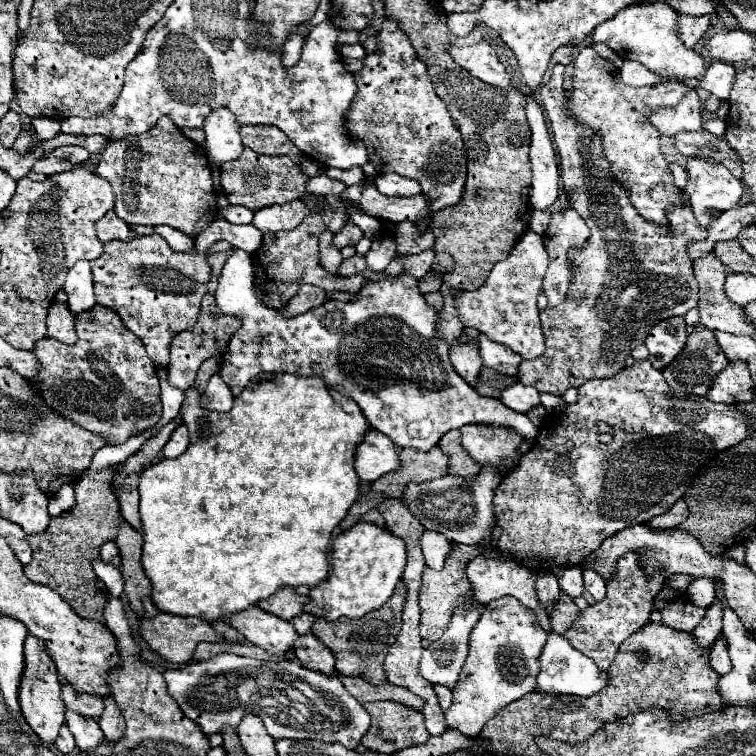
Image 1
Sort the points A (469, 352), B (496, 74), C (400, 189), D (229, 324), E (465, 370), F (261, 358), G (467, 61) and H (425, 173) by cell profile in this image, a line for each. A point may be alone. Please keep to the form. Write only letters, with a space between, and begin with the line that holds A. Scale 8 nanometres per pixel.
A E
B G
C
D
F
H

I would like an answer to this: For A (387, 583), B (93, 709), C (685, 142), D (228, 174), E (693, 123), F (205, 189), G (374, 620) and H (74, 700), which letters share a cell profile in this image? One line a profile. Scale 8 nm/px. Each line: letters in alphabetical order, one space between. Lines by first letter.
A
B H
C
D
E
F
G

